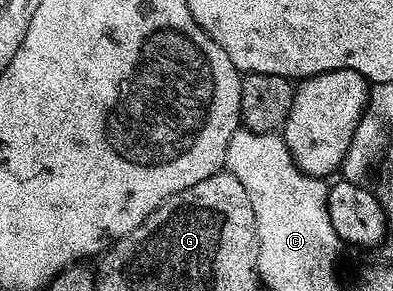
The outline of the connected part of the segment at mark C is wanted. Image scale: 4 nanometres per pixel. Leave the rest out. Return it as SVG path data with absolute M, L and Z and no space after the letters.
M245 128L238 129L232 140L228 140L225 169L244 184L244 192L248 192L248 200L252 200L258 233L258 266L298 266L298 270L330 266L330 270L340 270L340 243L332 228L332 220L328 220L327 191L319 179L308 178L299 170L281 133L257 134Z

